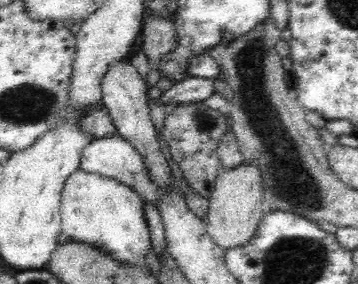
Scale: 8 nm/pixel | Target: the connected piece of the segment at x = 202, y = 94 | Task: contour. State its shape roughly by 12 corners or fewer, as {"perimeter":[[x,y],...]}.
{"perimeter":[[185,77],[156,102],[170,109],[215,93],[212,78]]}

